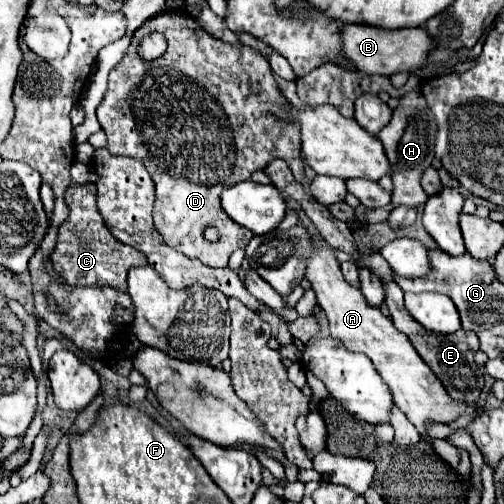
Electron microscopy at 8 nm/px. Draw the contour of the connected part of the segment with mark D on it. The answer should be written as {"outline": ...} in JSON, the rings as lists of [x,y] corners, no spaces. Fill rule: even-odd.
{"outline":[[[178,9],[158,13],[134,33],[128,53],[108,75],[108,89],[96,109],[96,117],[108,137],[108,151],[140,159],[150,171],[156,183],[154,225],[164,241],[188,257],[200,257],[200,261],[210,267],[226,267],[230,255],[238,247],[246,247],[254,235],[224,213],[220,207],[222,189],[250,179],[254,171],[264,169],[272,159],[284,159],[294,177],[304,181],[298,125],[278,121],[270,115],[270,105],[282,101],[286,99],[278,91],[268,59],[262,53],[244,43],[214,39],[202,29],[196,17]],[[150,33],[162,33],[168,41],[168,49],[162,57],[144,61],[138,55],[138,45]],[[206,227],[214,227],[220,233],[218,241],[212,243],[204,239]]]}

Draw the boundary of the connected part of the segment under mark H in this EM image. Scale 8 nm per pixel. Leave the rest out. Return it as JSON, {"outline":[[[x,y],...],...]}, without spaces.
{"outline":[[[410,91],[404,97],[400,97],[400,103],[392,113],[390,123],[378,133],[378,139],[382,141],[386,157],[392,167],[390,179],[394,183],[394,191],[392,191],[394,205],[420,207],[426,203],[428,195],[424,193],[424,189],[420,185],[420,177],[434,159],[434,133],[436,133],[436,125],[434,125],[432,113],[430,113],[422,93]]]}

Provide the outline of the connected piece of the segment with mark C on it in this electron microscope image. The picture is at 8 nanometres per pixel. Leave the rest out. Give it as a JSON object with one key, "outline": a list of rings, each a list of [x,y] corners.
{"outline":[[[94,183],[70,185],[64,199],[70,207],[70,217],[58,229],[58,243],[50,257],[54,271],[64,281],[68,281],[68,285],[88,285],[88,287],[110,285],[114,289],[126,291],[128,271],[132,267],[148,265],[144,253],[138,253],[134,247],[124,245],[116,237],[112,237],[104,219],[100,217]]]}

